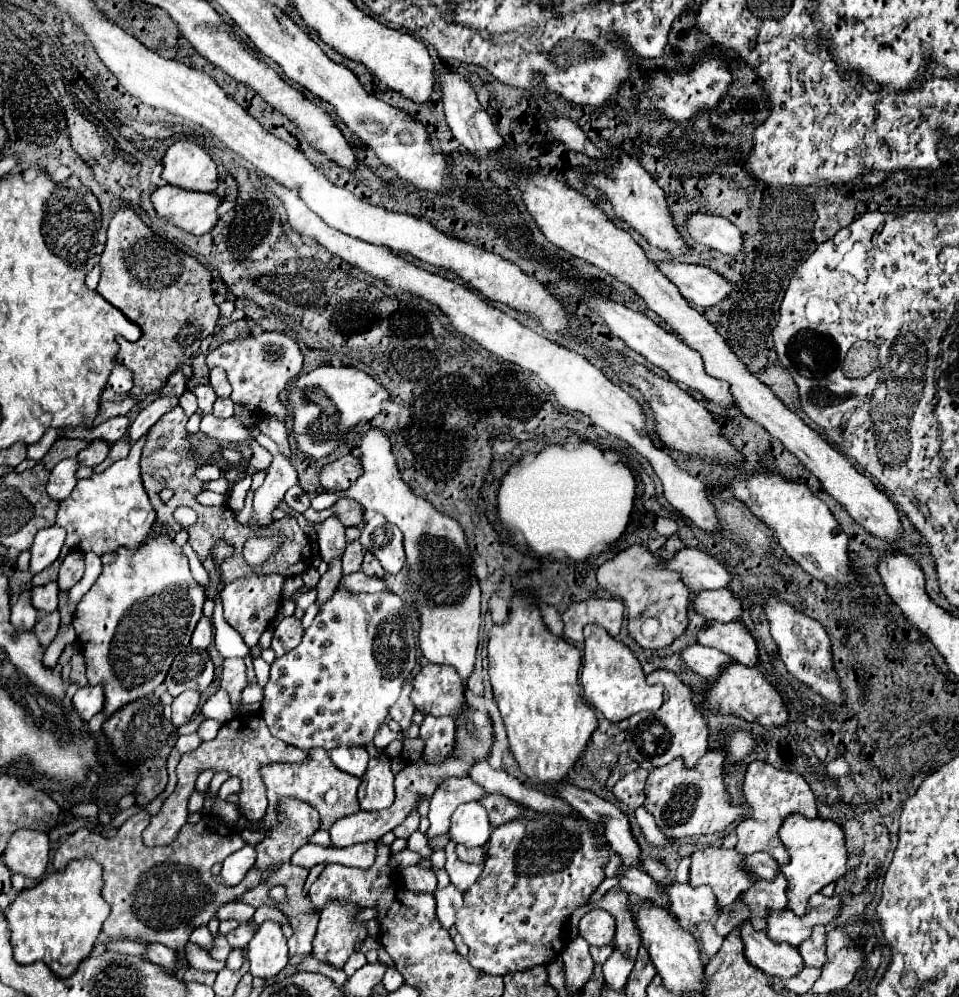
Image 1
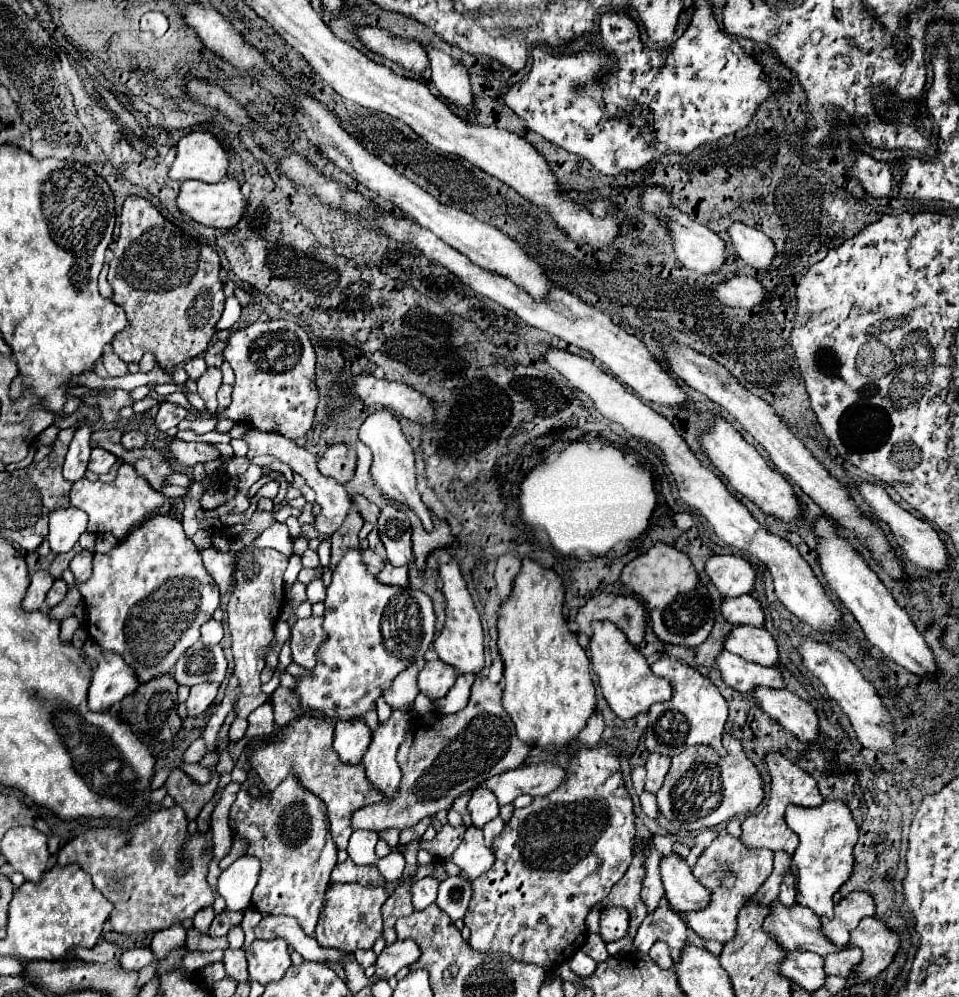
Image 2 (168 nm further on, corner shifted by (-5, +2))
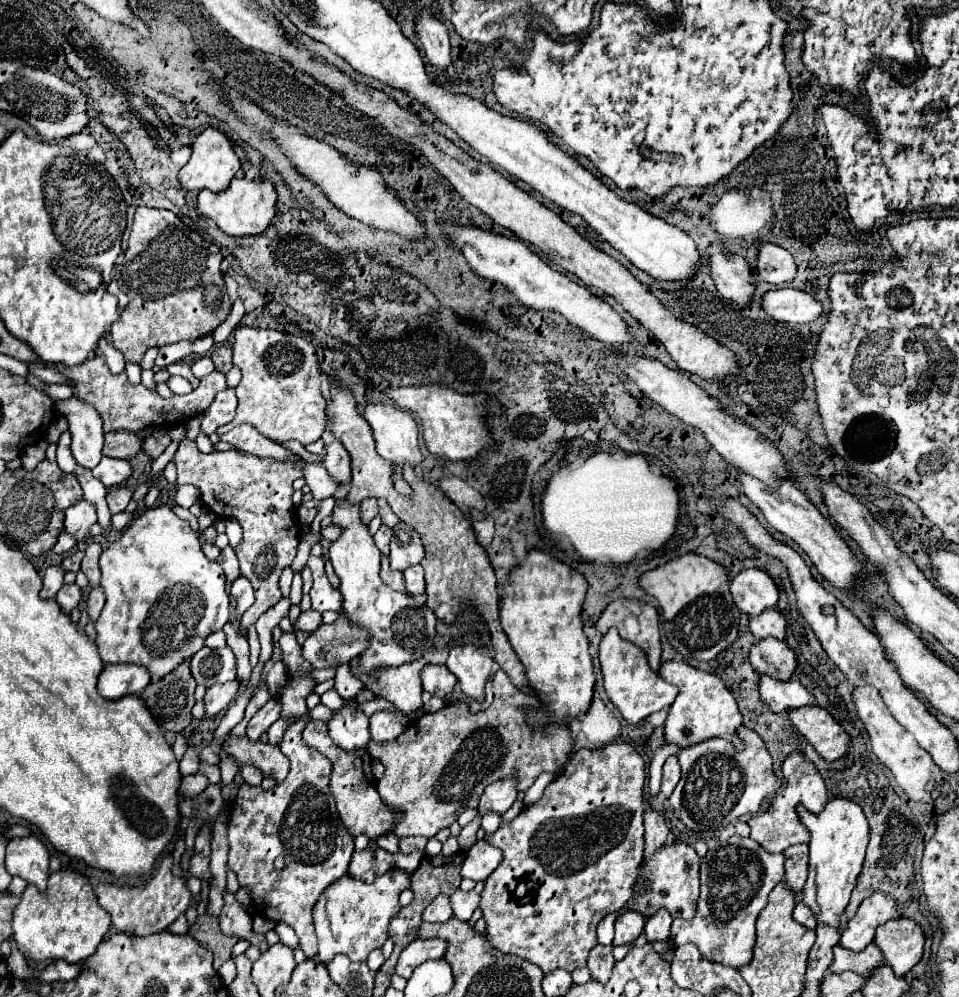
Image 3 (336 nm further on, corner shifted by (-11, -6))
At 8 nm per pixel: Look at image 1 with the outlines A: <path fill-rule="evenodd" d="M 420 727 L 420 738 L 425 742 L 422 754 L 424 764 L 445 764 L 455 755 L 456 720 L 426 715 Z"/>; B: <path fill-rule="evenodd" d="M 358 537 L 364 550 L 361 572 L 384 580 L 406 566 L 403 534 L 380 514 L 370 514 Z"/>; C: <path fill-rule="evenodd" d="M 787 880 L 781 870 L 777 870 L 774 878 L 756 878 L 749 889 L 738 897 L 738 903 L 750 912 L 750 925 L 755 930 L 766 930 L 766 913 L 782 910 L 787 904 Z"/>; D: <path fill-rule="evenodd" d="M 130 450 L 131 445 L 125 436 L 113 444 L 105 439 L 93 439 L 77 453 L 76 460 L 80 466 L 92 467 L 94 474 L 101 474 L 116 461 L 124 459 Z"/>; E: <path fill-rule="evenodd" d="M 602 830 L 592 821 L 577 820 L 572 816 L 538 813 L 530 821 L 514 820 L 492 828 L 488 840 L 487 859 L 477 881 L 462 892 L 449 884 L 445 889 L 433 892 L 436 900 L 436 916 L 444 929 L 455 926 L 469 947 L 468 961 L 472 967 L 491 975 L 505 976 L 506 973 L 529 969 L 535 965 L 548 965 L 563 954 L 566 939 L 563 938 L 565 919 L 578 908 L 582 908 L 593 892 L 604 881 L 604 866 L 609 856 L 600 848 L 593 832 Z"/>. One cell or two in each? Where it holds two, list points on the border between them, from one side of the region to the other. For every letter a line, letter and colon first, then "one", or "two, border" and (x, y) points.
A: one
B: two, border (364, 552), (368, 551), (387, 574)
C: one
D: two, border (111, 444), (106, 457), (92, 467)
E: two, border (463, 892), (462, 904), (455, 912), (454, 924)

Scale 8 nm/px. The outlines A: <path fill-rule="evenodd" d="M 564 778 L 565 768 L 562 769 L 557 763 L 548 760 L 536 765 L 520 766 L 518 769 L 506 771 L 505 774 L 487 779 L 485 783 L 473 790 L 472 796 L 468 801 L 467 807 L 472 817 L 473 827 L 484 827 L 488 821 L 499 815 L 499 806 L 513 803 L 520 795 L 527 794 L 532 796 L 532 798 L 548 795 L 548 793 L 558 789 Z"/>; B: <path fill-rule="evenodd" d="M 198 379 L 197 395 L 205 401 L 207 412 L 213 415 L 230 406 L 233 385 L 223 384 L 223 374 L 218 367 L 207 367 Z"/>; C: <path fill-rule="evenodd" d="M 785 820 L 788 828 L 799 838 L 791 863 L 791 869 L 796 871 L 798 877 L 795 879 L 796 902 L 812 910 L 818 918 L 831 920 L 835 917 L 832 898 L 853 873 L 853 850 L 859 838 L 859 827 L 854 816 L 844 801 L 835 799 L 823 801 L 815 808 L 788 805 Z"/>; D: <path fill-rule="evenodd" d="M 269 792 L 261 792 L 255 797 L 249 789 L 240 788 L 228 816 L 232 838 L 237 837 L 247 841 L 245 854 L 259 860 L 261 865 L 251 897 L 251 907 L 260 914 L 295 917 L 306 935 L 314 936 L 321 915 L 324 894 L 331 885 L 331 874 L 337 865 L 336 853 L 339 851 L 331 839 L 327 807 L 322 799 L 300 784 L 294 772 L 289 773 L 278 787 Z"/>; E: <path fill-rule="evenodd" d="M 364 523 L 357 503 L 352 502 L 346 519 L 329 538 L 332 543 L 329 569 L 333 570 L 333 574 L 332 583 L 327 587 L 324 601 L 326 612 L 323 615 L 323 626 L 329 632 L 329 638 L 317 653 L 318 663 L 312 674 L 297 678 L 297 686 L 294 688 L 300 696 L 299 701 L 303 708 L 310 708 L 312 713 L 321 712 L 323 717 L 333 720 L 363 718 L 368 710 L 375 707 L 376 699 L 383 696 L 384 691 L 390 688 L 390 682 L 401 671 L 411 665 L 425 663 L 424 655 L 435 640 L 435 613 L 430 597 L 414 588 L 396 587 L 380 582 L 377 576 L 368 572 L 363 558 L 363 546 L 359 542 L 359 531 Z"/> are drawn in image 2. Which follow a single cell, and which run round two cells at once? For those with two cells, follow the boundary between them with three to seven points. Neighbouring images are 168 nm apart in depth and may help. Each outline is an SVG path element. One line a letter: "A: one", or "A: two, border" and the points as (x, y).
A: two, border (480, 786), (488, 787), (499, 805)
B: two, border (222, 384), (216, 391), (217, 411)
C: one
D: one
E: two, border (359, 546), (348, 548), (333, 569)

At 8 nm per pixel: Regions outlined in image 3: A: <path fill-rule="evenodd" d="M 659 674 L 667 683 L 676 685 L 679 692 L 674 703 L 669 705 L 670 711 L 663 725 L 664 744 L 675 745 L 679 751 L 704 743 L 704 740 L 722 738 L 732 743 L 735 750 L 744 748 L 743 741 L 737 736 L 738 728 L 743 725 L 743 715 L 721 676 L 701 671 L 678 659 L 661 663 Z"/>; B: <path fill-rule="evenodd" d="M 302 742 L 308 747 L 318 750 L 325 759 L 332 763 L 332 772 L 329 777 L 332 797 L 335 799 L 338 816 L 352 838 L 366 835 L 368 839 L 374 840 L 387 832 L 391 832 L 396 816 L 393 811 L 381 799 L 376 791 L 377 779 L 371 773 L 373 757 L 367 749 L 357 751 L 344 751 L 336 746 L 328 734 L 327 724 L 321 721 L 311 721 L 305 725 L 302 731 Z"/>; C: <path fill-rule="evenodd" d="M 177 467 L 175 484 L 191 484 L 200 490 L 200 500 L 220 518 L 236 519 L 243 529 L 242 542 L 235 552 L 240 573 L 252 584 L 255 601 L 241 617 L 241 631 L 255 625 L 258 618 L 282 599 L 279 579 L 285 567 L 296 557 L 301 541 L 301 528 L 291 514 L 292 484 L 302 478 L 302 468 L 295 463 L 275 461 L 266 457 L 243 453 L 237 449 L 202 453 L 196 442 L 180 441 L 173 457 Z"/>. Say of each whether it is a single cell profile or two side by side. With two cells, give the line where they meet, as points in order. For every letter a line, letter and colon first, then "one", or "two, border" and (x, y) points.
A: one
B: one
C: one

